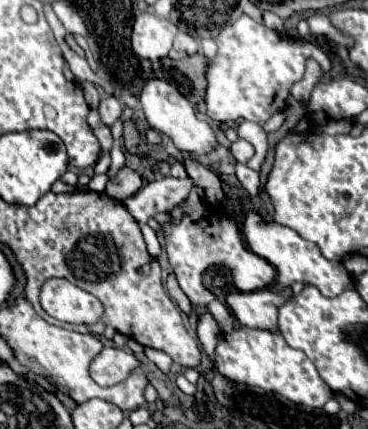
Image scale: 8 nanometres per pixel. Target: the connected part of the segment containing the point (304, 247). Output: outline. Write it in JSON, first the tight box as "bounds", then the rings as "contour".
{"bounds":[242,206,352,296],"contour":[[[242,206],[244,212],[244,238],[248,242],[248,248],[266,258],[274,268],[276,268],[276,288],[284,288],[284,286],[292,286],[294,282],[304,282],[308,286],[316,286],[324,296],[338,296],[342,290],[352,288],[352,276],[348,274],[348,270],[344,268],[342,262],[330,262],[326,260],[320,250],[316,248],[316,244],[304,240],[298,232],[294,232],[292,228],[284,228],[276,222],[264,222],[256,212],[248,210],[246,206]]]}

